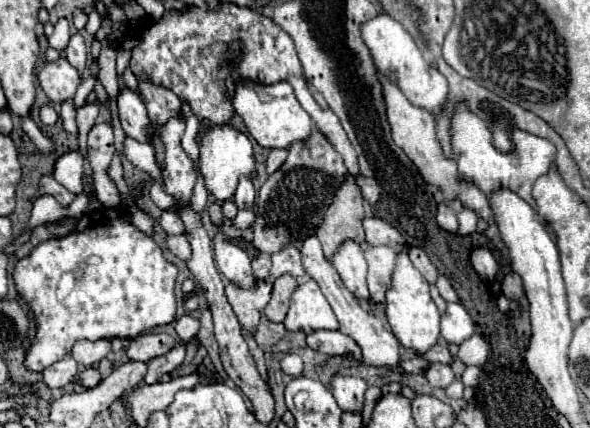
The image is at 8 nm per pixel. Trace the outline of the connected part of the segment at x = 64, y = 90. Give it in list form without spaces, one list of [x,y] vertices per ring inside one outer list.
[[[57,59],[55,63],[45,63],[45,67],[39,71],[37,75],[43,91],[47,93],[47,97],[51,101],[69,101],[73,99],[79,83],[81,83],[81,75],[79,71],[69,65],[67,59]]]

